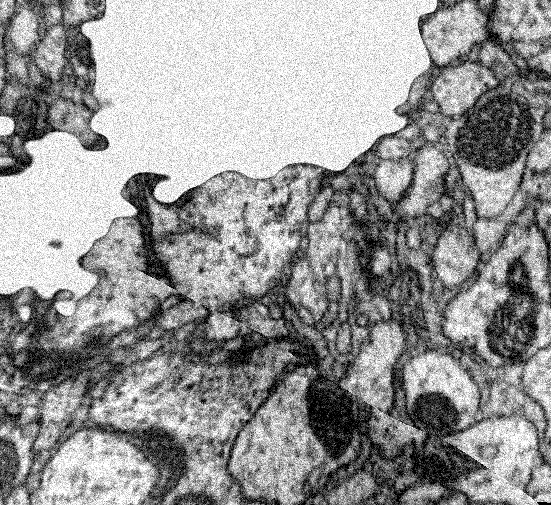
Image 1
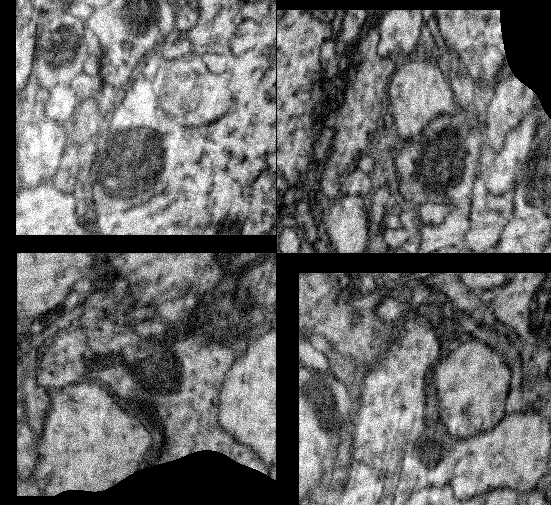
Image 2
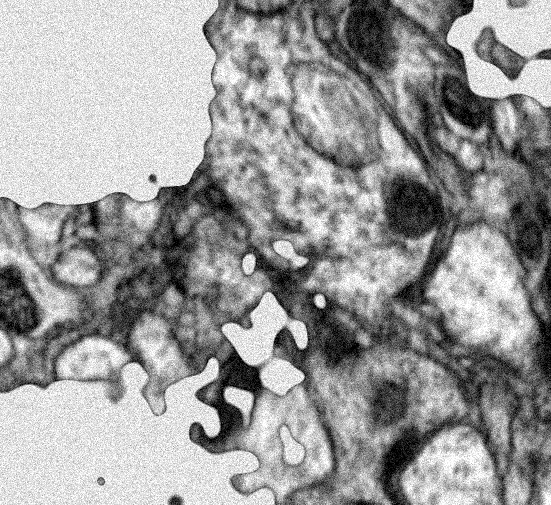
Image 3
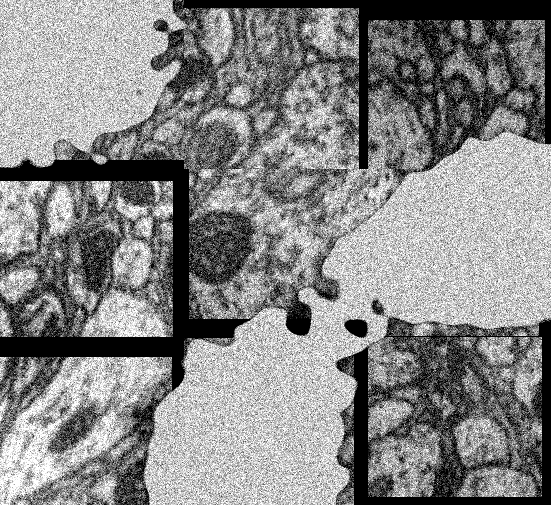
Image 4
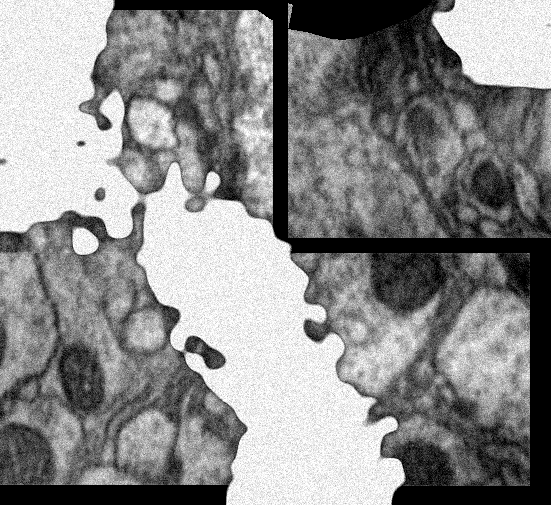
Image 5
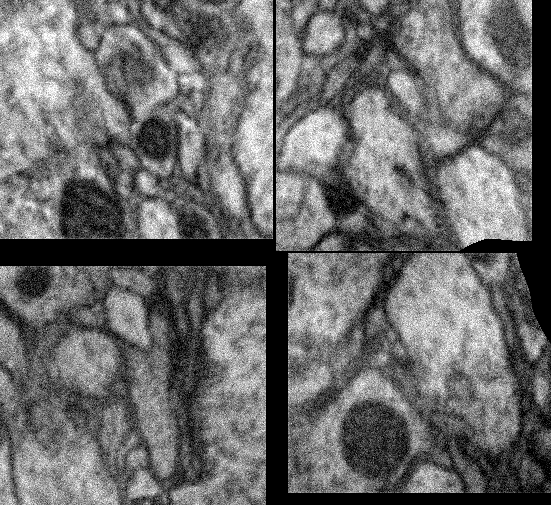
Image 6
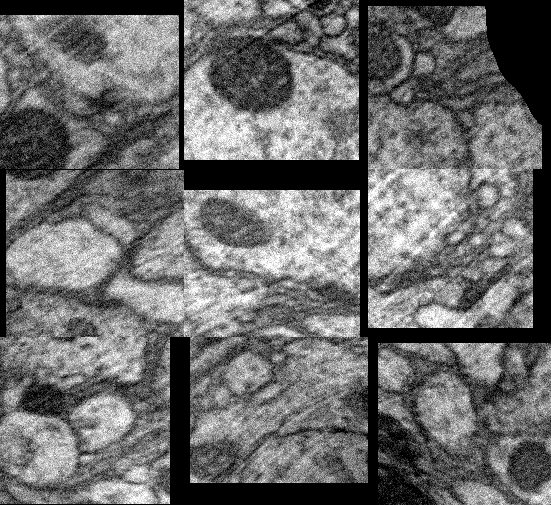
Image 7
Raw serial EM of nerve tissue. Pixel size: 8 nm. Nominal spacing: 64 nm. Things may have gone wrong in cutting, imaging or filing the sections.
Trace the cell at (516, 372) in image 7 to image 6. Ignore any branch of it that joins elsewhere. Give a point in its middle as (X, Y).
(131, 279)

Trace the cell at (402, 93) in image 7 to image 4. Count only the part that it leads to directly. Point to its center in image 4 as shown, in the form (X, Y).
(264, 122)

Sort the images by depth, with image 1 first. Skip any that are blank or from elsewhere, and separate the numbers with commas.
1, 3, 2, 5, 6, 4, 7

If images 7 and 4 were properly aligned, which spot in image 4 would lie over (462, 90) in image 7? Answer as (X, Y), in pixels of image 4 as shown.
(284, 55)

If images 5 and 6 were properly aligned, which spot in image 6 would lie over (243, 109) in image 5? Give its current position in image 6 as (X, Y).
(217, 313)

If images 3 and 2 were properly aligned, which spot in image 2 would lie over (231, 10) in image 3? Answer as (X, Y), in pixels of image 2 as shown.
(293, 16)

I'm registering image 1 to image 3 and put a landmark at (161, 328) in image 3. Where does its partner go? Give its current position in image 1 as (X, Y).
(382, 333)

